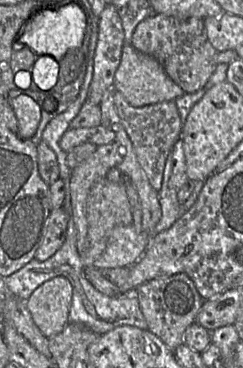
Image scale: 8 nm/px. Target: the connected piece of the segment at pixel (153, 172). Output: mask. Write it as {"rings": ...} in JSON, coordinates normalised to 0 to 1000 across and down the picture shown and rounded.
{"rings":[[[486,245],[465,247],[465,274],[498,334],[543,386],[568,443],[621,505],[646,519],[658,516],[687,429],[712,397],[741,380],[753,345],[720,277],[675,274],[556,291],[531,283]]]}

